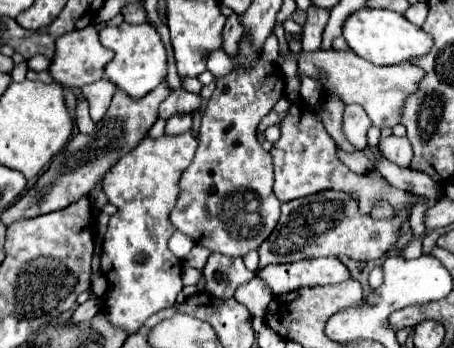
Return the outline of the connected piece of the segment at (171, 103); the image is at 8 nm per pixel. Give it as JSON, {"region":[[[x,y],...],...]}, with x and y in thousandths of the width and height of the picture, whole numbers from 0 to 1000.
{"region":[[[405,253],[374,264],[374,276],[352,299],[352,339],[370,345],[388,328],[427,328],[441,316],[445,282],[436,270],[419,270]]]}

